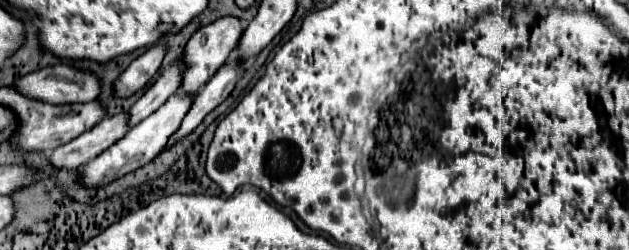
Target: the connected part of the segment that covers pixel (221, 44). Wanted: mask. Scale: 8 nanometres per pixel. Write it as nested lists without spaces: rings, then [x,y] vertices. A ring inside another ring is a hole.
[[[223,16],[203,28],[199,28],[191,40],[187,42],[185,46],[185,52],[183,52],[183,60],[187,64],[187,70],[183,74],[183,90],[185,92],[197,92],[223,64],[225,60],[229,58],[229,54],[239,46],[239,40],[243,36],[243,24],[239,18],[235,16]]]

